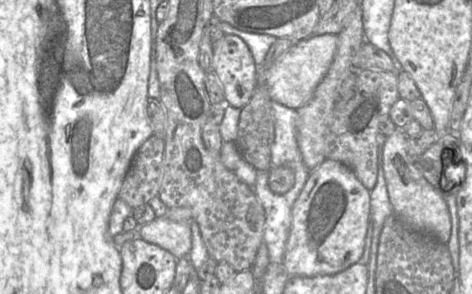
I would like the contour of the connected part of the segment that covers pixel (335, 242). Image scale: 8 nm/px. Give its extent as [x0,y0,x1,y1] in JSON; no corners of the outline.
[284,159,370,277]

